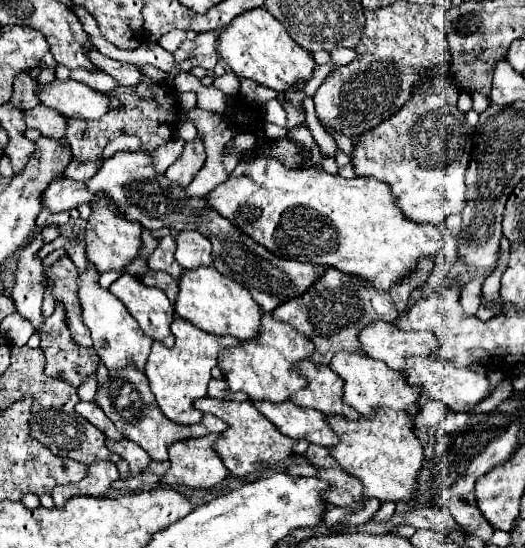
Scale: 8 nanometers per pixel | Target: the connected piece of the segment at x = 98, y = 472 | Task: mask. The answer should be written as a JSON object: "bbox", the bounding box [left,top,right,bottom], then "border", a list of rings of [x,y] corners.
{"bbox":[51,462,119,508],"border":[[[97,462],[89,466],[89,474],[79,480],[77,484],[65,484],[65,486],[57,486],[51,492],[51,498],[55,502],[55,508],[61,508],[65,504],[65,500],[73,498],[73,496],[105,496],[105,492],[109,490],[111,482],[119,478],[117,466],[113,462]]]}

